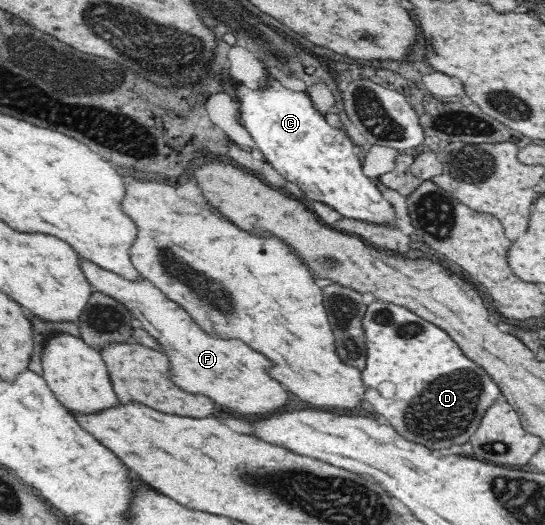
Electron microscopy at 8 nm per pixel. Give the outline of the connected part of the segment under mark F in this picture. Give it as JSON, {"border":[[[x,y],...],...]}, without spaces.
{"border":[[[79,259],[83,273],[86,275],[87,281],[95,292],[104,293],[113,300],[123,304],[134,314],[135,319],[142,323],[142,328],[151,335],[151,337],[160,343],[162,351],[168,357],[171,370],[171,381],[181,387],[181,389],[191,394],[205,395],[211,398],[217,405],[229,407],[231,411],[245,415],[245,417],[261,417],[273,411],[279,411],[283,407],[287,407],[289,403],[289,395],[287,391],[281,387],[279,381],[275,381],[270,375],[270,367],[272,363],[258,351],[252,350],[246,343],[239,339],[223,339],[215,334],[207,334],[191,316],[185,311],[185,308],[179,306],[175,301],[171,301],[157,291],[147,279],[127,280],[119,274],[99,268],[93,265],[87,259]]]}

